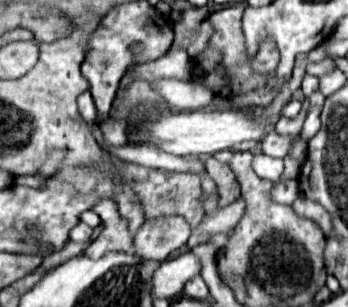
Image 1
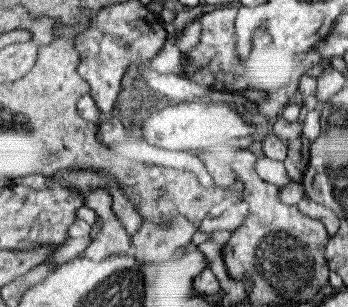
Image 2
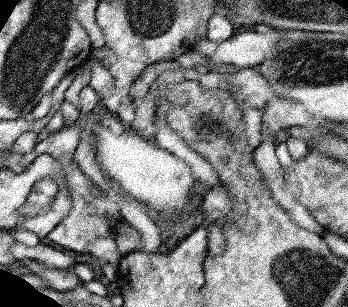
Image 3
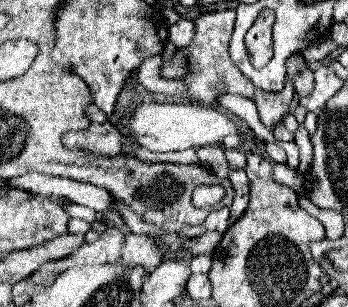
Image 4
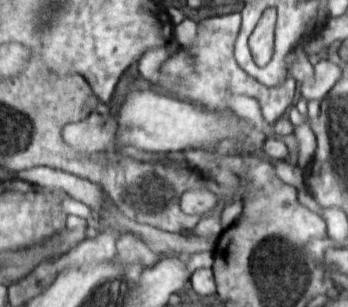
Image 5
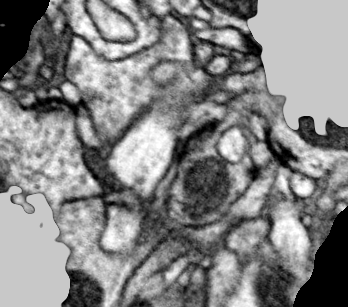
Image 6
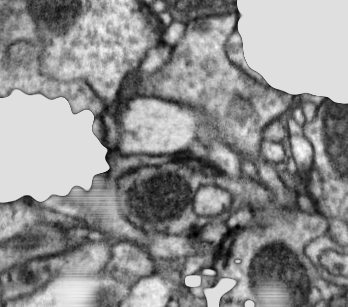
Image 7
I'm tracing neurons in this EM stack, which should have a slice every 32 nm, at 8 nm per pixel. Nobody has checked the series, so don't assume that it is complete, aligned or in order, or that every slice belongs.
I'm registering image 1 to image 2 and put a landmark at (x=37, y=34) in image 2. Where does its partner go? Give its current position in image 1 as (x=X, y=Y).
(x=39, y=32)

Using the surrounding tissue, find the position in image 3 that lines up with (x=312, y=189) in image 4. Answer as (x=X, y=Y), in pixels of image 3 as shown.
(x=82, y=51)

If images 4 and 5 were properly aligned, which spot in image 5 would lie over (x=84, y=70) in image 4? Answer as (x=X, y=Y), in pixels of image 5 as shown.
(x=81, y=65)

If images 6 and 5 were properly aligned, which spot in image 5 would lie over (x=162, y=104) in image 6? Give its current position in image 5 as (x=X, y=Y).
(x=214, y=122)

